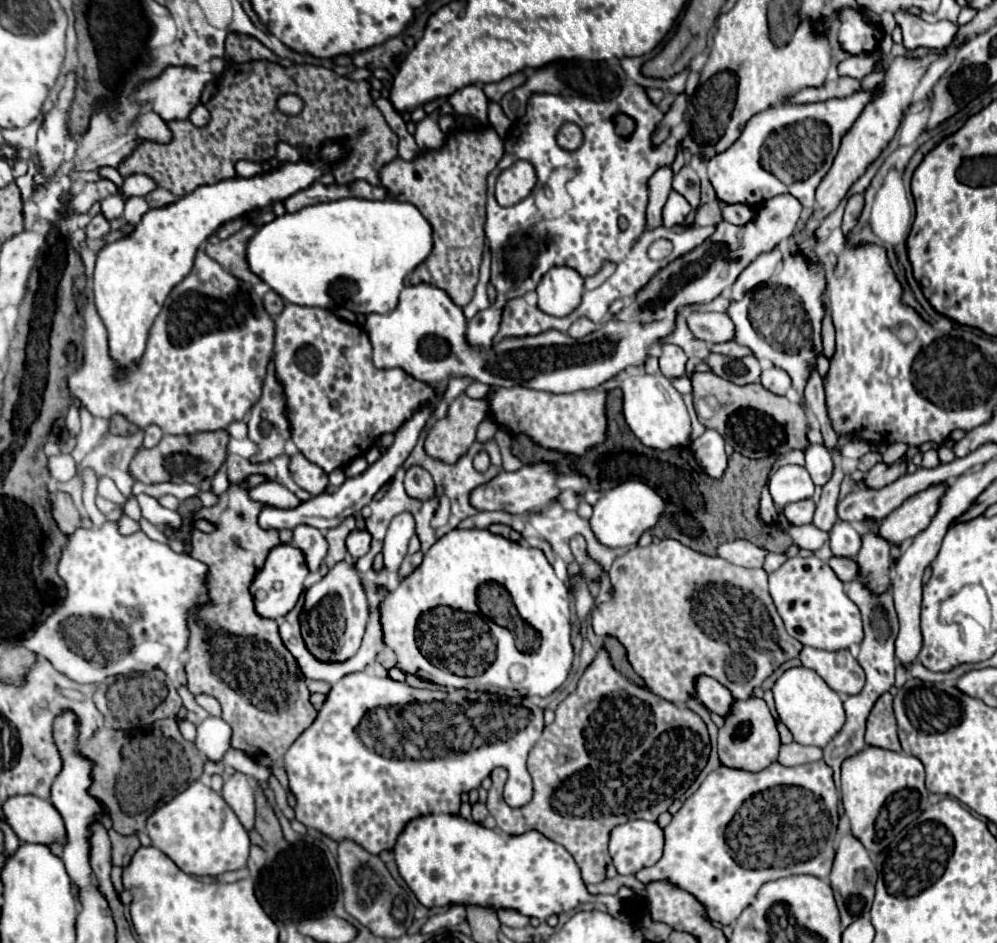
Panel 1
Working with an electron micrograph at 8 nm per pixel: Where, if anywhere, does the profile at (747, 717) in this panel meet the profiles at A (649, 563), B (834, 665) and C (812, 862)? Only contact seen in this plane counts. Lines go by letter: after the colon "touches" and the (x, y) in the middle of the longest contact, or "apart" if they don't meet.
A: touches (742, 699)
B: apart
C: touches (749, 771)

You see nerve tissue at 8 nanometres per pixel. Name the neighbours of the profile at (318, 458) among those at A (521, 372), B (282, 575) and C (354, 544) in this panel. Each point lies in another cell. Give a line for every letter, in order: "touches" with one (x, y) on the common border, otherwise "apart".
A: touches (393, 367)
B: apart
C: apart

